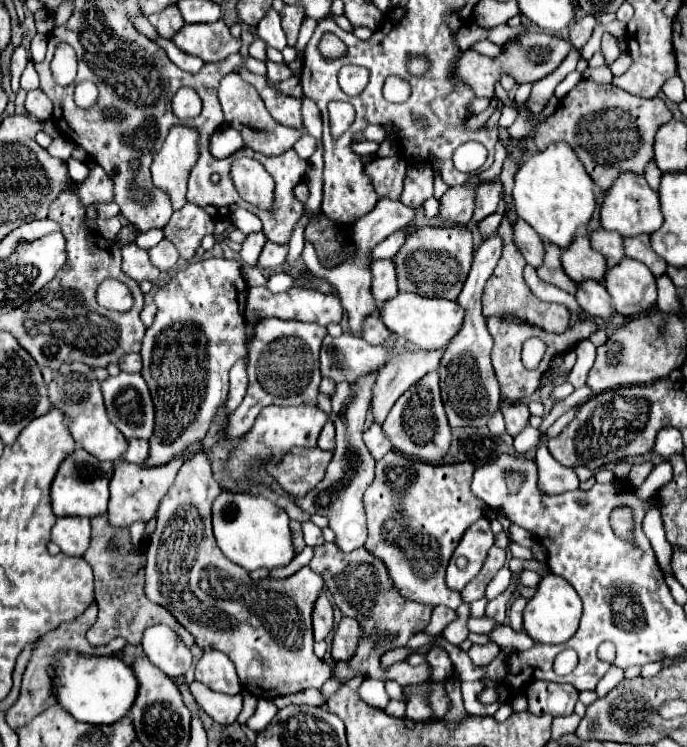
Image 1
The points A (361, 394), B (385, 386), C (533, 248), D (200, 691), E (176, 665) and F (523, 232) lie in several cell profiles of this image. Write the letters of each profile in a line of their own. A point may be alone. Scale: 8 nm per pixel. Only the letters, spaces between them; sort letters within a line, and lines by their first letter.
A
B
C F
D
E

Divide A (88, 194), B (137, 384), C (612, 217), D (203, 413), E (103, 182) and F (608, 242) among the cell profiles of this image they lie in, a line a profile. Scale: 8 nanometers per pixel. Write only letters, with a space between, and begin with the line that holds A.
A E
B
C
D
F

